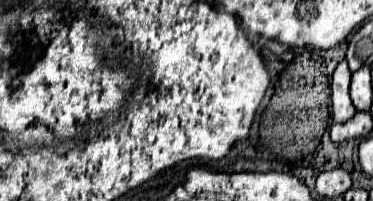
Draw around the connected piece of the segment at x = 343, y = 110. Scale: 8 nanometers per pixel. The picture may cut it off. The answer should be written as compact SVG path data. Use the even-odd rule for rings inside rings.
M343 60L335 68L333 80L331 80L331 104L333 104L333 120L335 122L351 120L357 112L349 98L349 82L351 82L351 70L347 66L347 60Z

